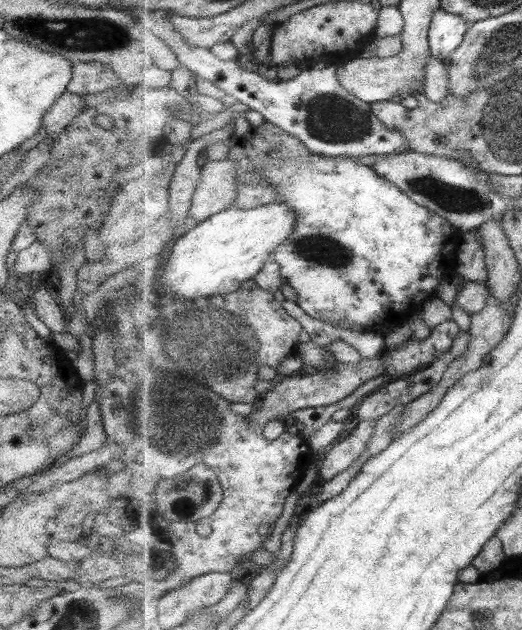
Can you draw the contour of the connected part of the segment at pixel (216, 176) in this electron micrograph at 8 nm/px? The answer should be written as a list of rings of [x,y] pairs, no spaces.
[[[238,159],[208,162],[201,171],[201,180],[193,197],[192,217],[199,223],[233,207],[241,188]]]

